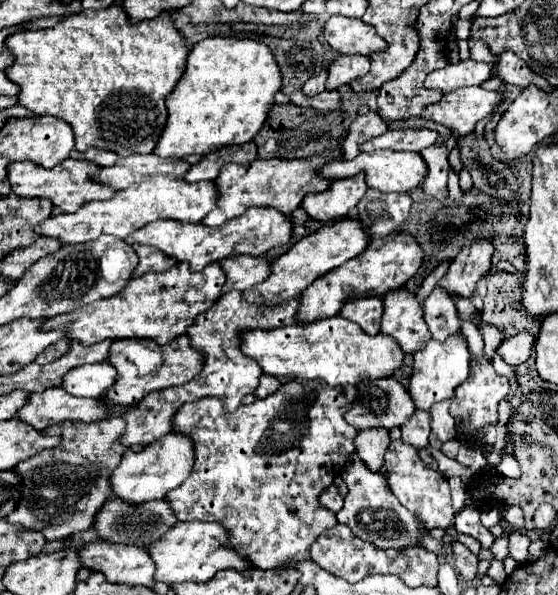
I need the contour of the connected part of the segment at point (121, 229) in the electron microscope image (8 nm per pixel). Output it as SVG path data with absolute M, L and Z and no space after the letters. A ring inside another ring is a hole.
M146 176L136 178L136 182L114 194L114 198L104 202L88 202L74 214L56 214L46 222L36 226L40 236L58 238L62 244L82 244L98 238L100 234L110 234L116 238L126 238L134 230L146 226L154 220L178 220L178 222L200 222L210 210L214 210L218 192L214 182L188 184L184 180L172 180L166 176Z

